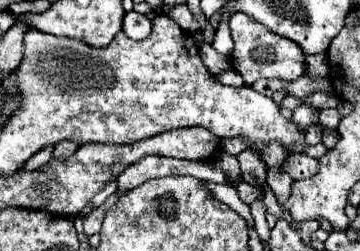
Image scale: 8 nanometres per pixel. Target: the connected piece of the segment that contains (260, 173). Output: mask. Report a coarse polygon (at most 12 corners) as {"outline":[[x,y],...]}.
{"outline":[[254,150],[238,154],[242,180],[260,188],[266,164]]}

